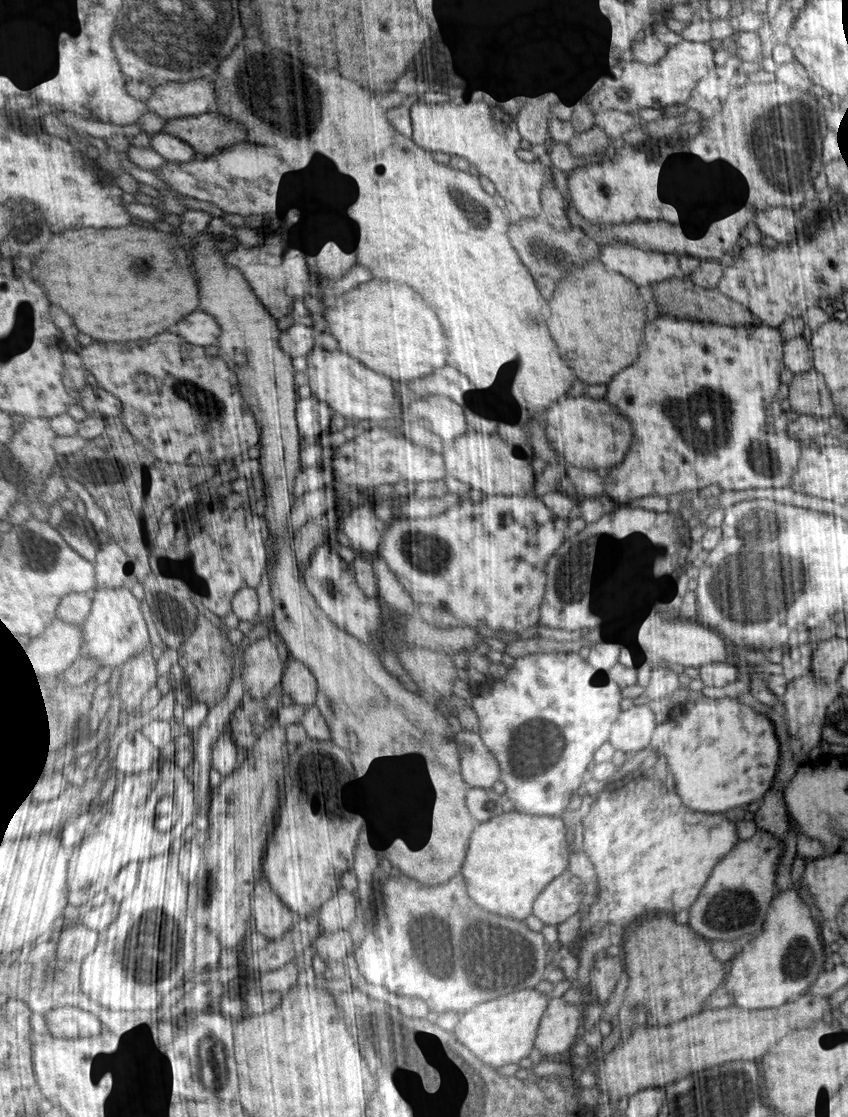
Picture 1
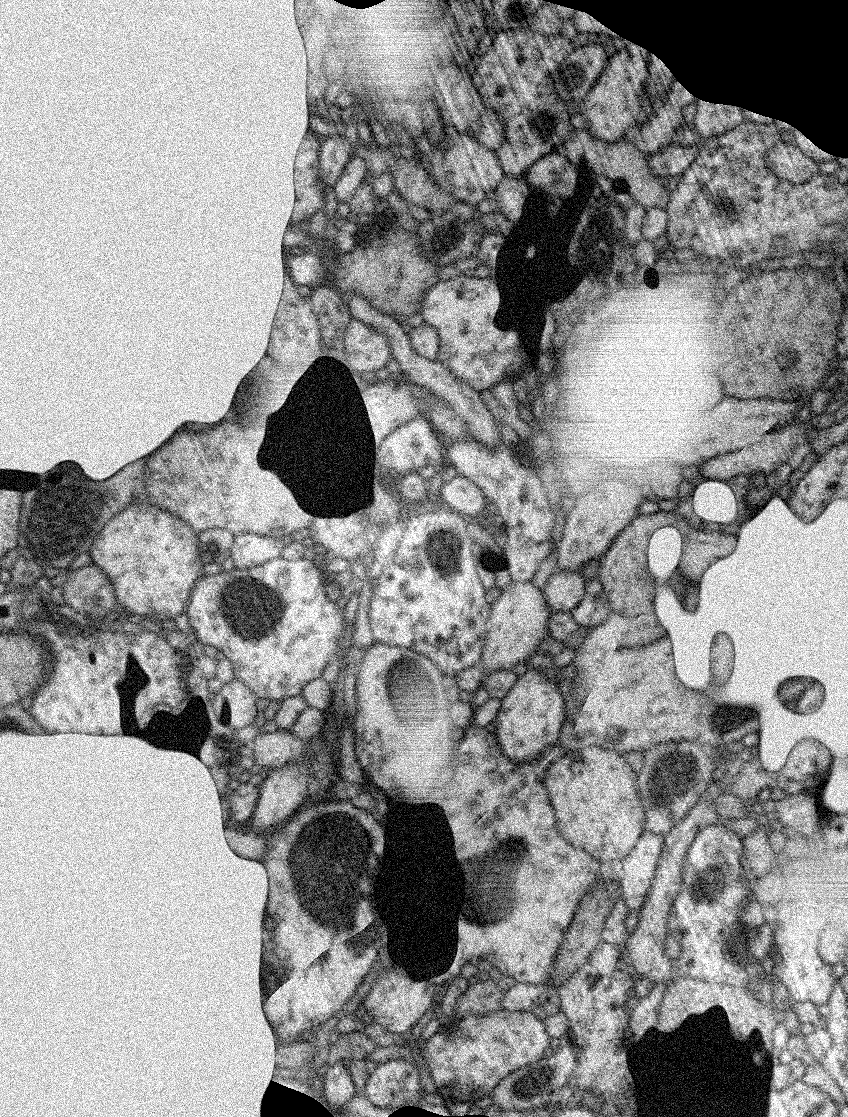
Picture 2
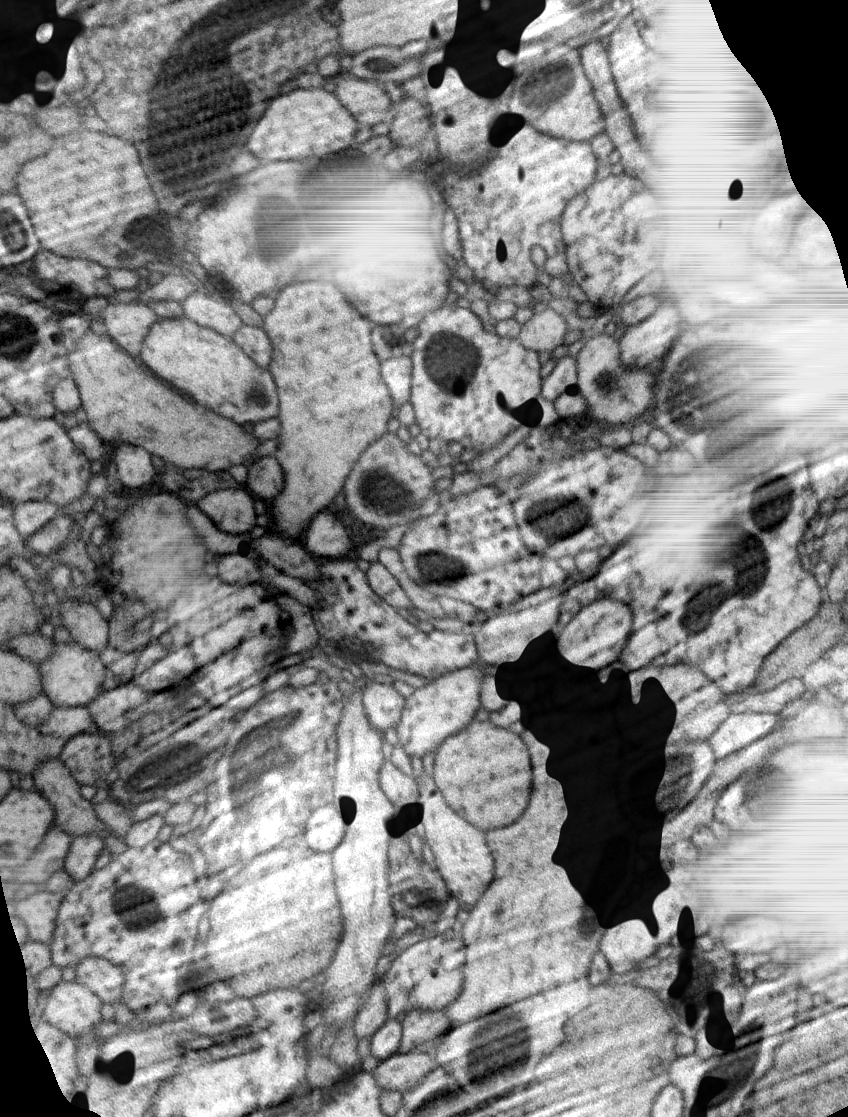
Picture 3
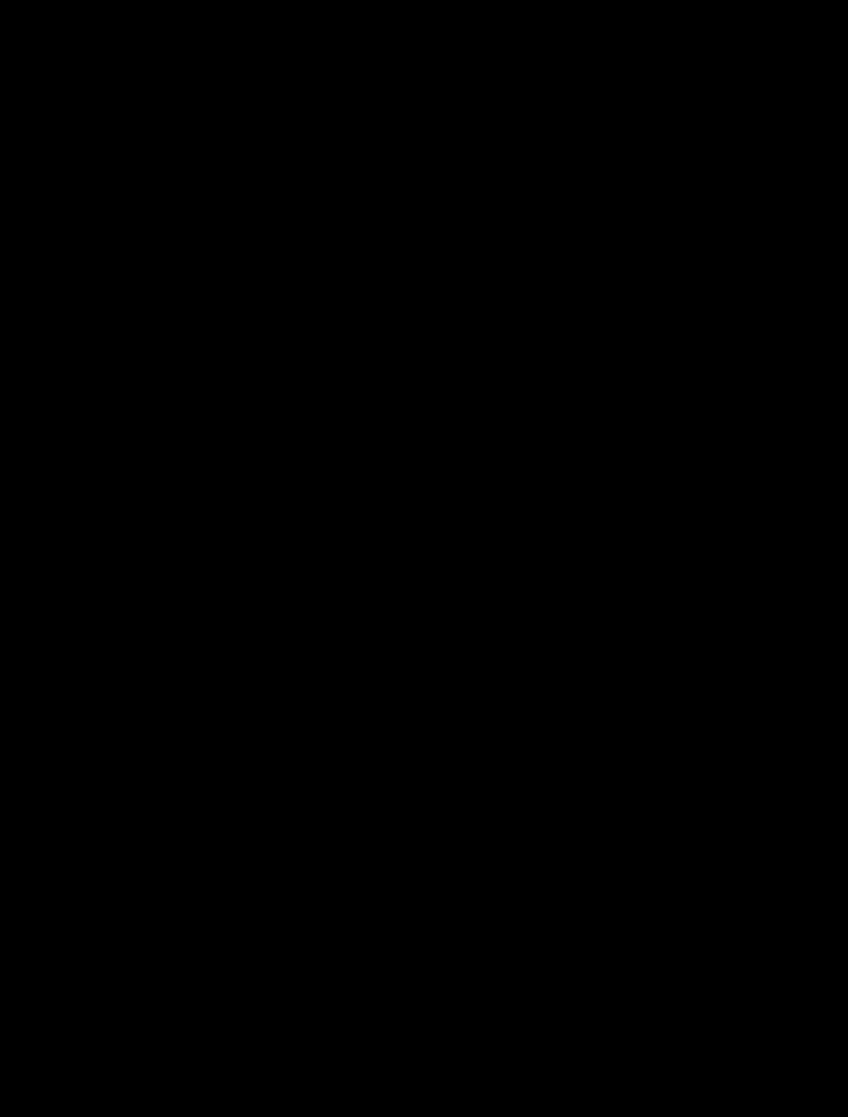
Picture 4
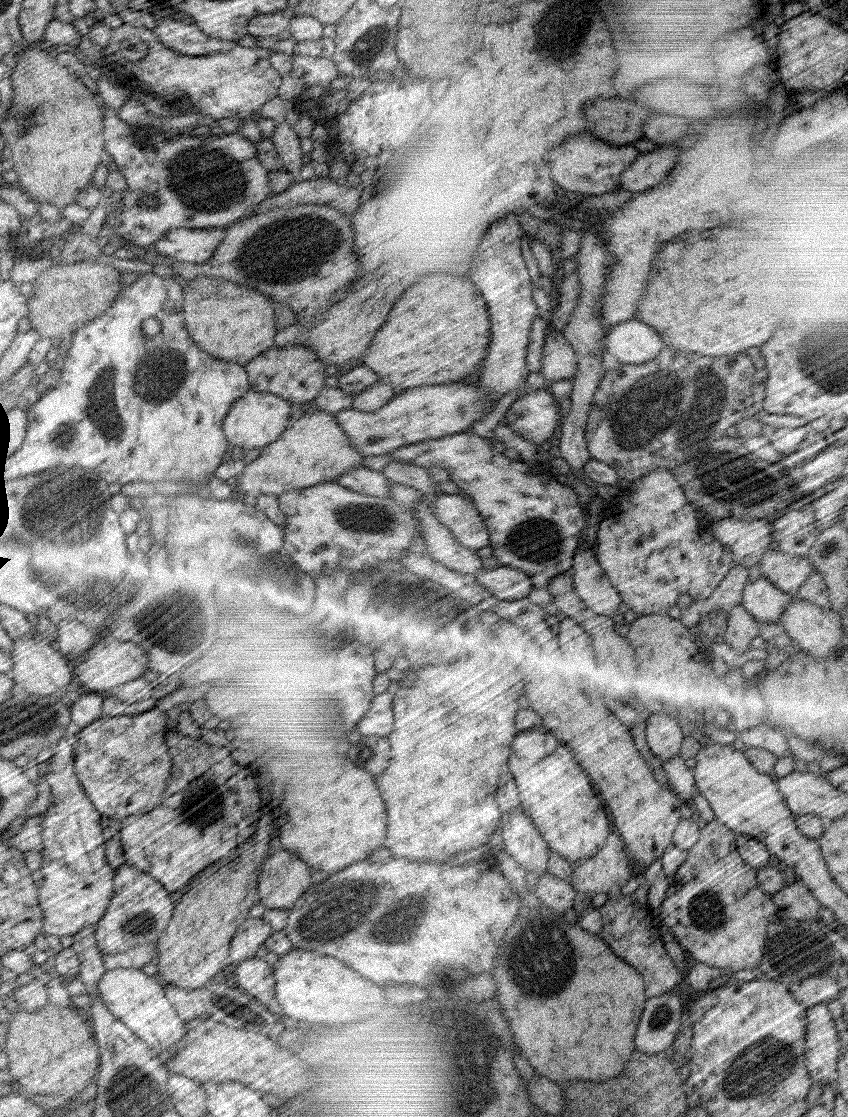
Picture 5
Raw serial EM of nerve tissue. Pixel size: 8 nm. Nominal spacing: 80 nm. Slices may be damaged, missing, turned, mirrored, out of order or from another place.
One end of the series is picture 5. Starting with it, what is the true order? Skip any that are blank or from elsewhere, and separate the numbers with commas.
5, 3, 2, 1

